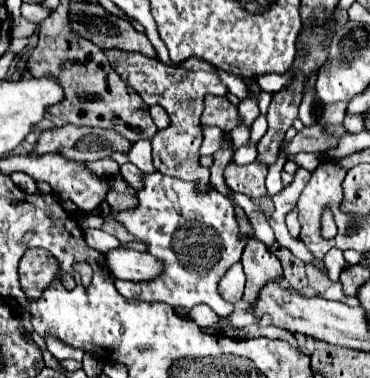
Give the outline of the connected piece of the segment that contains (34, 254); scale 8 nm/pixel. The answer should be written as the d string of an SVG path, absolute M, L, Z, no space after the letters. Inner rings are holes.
M31 248L23 254L19 274L21 286L31 300L37 300L55 278L60 278L63 286L69 291L76 285L70 274L61 274L59 262L47 250L41 248Z

